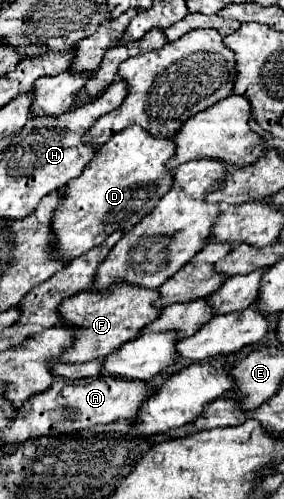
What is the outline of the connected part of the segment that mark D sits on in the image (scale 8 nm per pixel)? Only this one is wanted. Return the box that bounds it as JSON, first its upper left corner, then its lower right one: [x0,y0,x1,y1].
[51,125,173,259]

